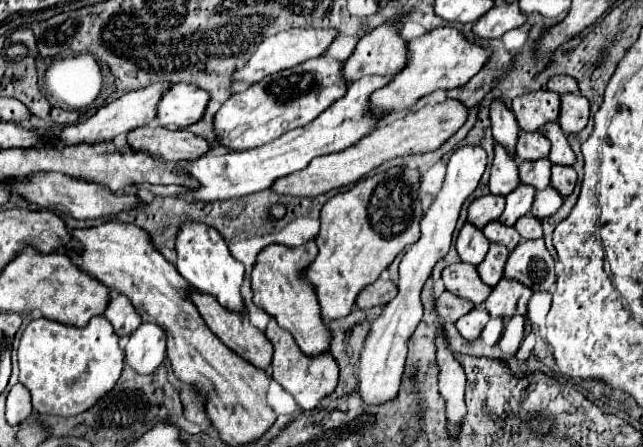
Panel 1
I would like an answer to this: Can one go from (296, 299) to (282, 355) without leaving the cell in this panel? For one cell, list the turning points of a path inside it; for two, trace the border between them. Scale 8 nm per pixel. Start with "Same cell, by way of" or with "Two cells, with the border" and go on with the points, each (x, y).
Two cells, with the border (271, 318), (275, 319), (279, 327), (291, 333), (305, 355), (318, 357), (320, 354), (330, 352)

